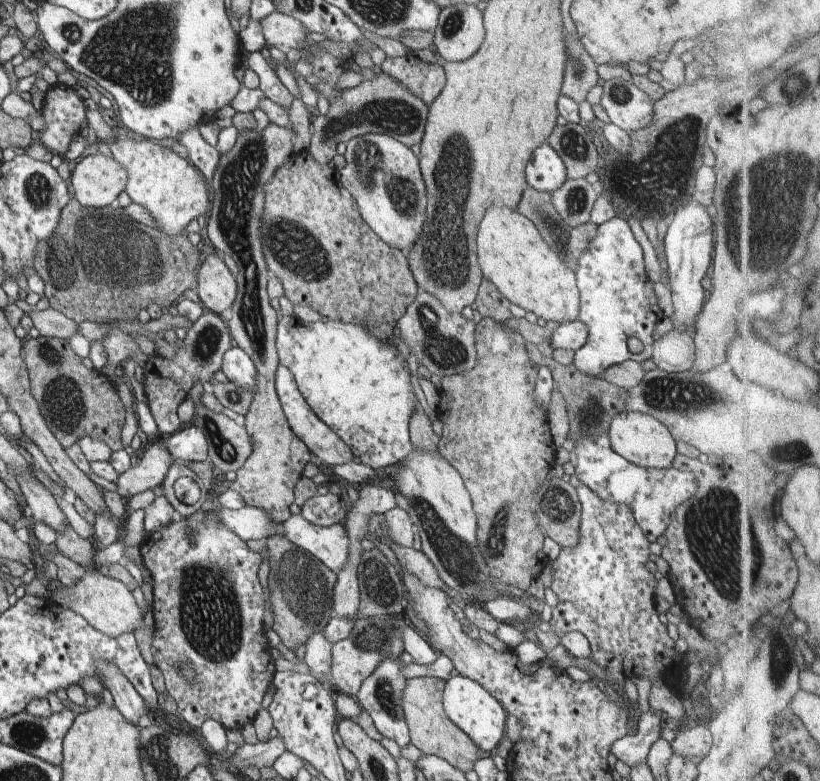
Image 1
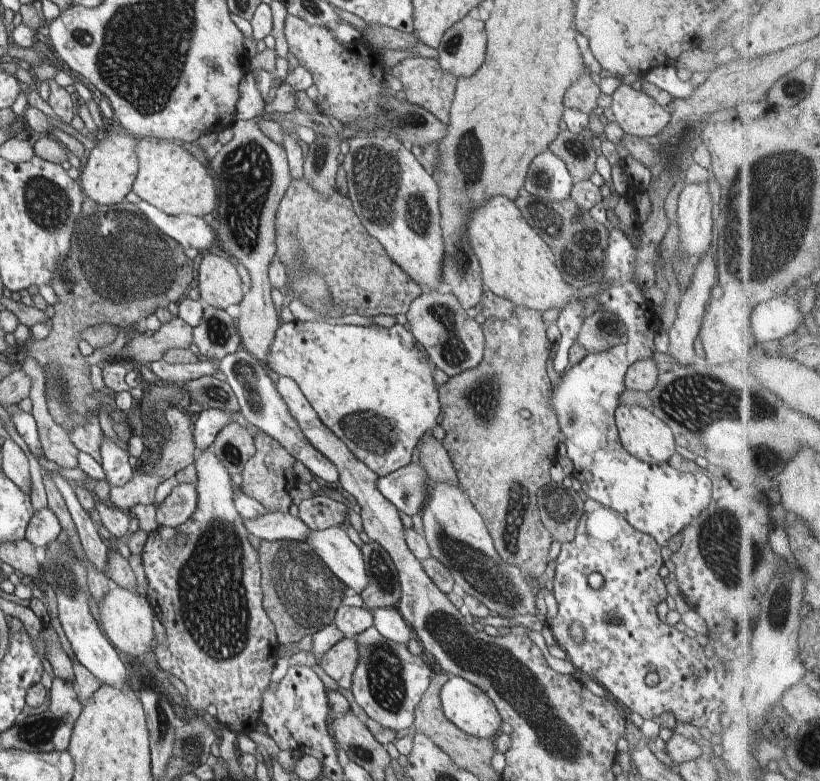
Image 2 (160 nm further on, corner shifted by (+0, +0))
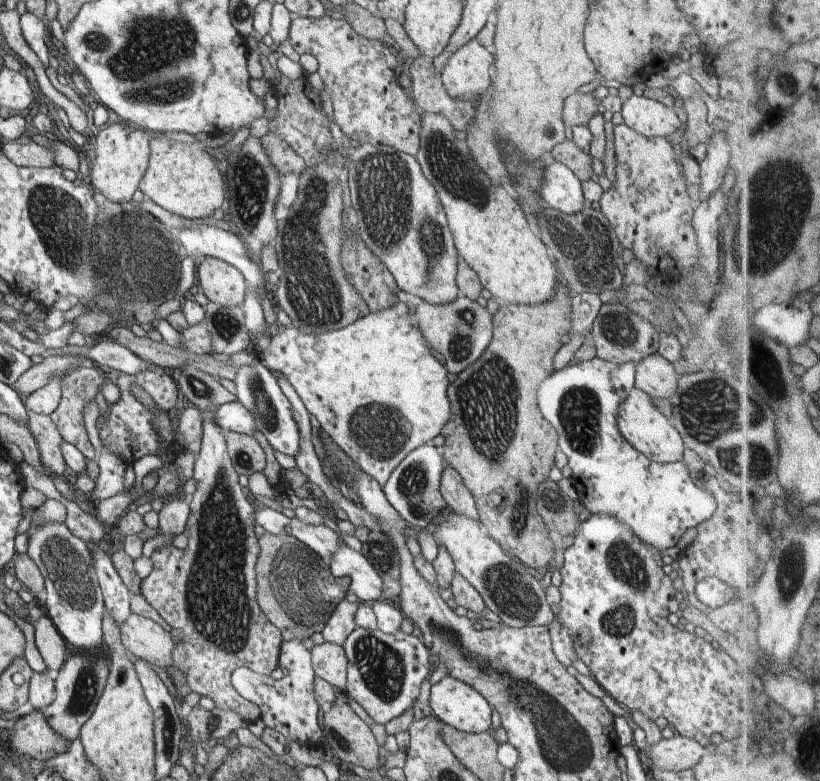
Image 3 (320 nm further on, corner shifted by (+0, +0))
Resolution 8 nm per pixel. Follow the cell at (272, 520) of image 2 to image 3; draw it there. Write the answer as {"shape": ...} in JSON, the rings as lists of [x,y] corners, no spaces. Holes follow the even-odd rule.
{"shape":[[[296,517],[291,519],[285,530],[326,560],[330,560],[330,557],[339,550],[341,545],[347,546],[342,537],[328,526],[307,525]]]}

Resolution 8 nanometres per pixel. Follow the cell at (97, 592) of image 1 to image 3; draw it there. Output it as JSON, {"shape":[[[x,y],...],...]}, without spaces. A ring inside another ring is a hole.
{"shape":[[[131,612],[120,625],[123,645],[138,659],[166,668],[173,665],[173,650],[176,648],[172,634],[154,620]]]}

